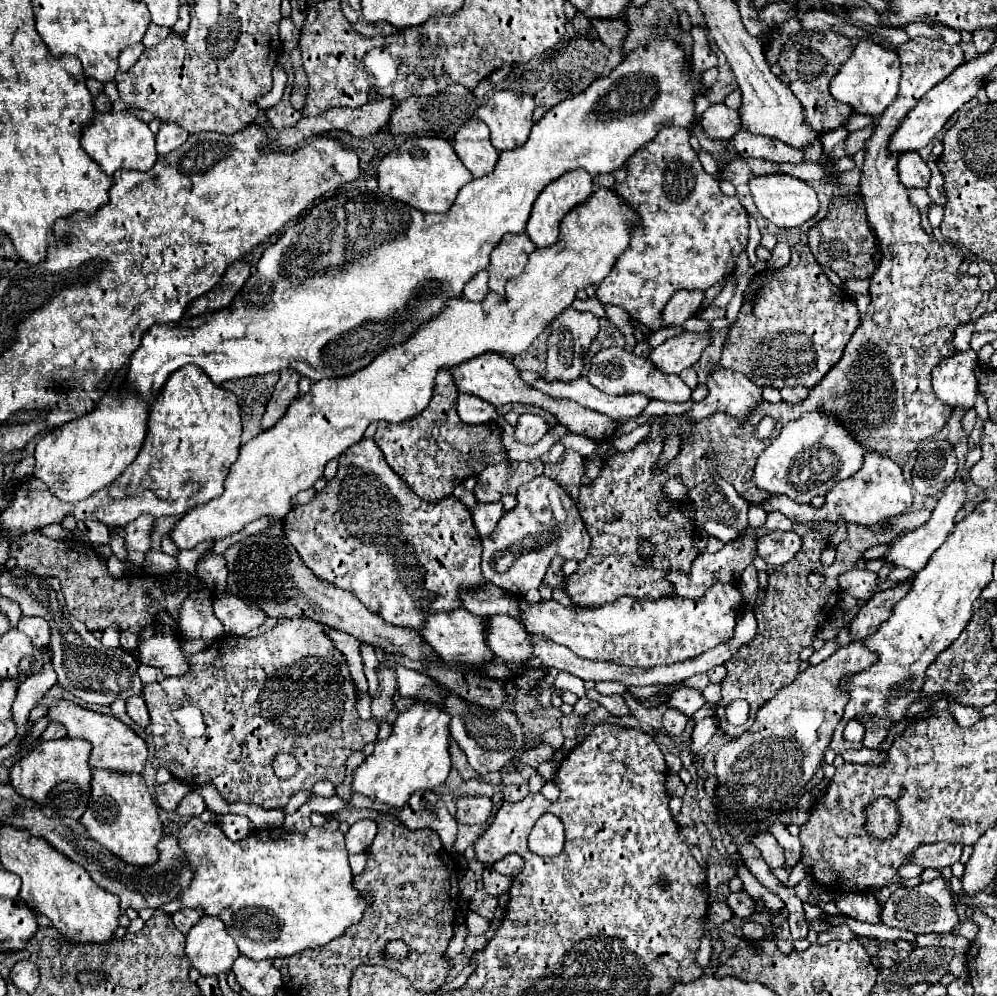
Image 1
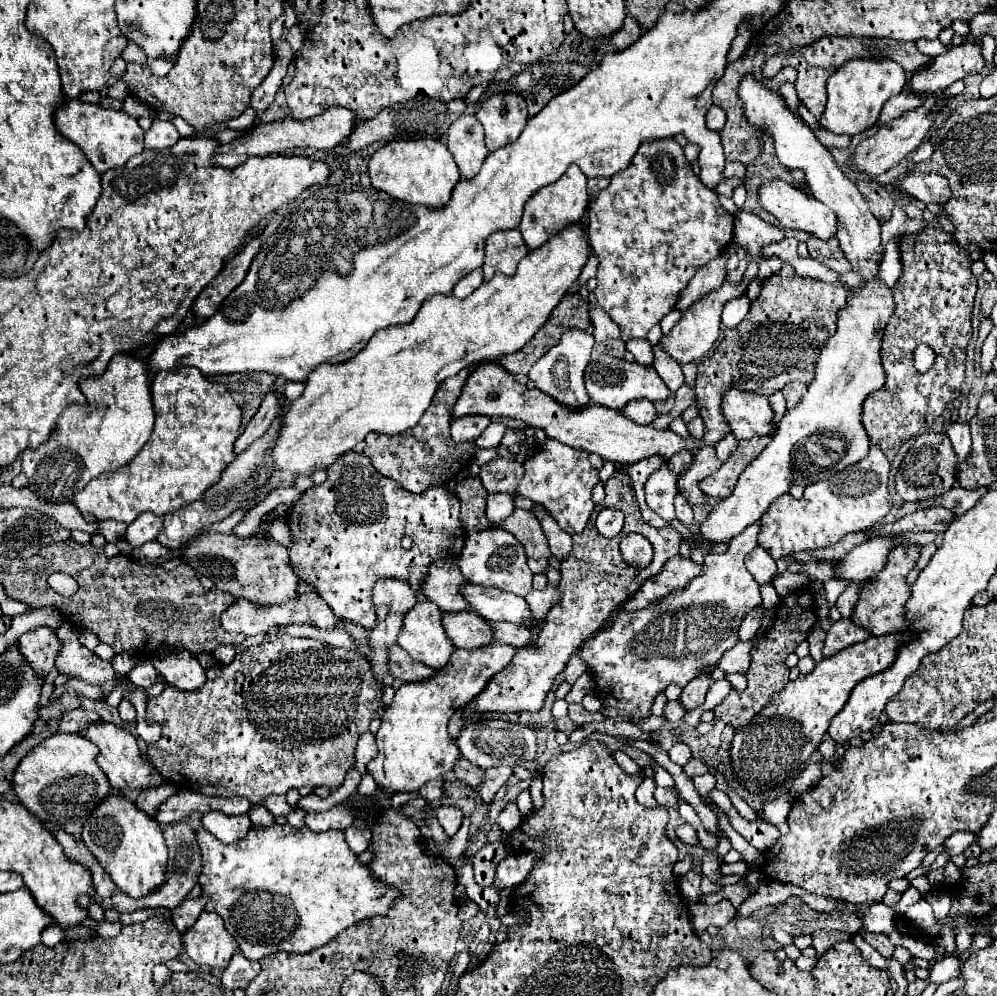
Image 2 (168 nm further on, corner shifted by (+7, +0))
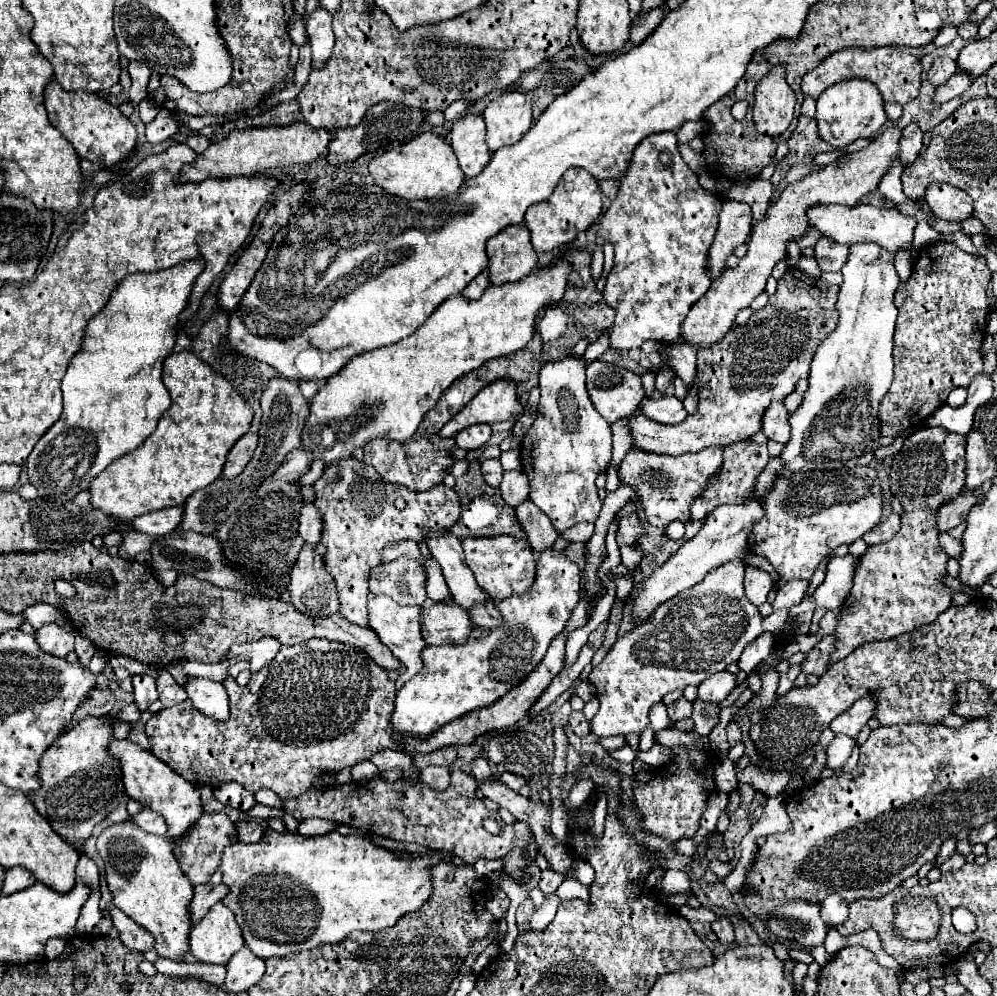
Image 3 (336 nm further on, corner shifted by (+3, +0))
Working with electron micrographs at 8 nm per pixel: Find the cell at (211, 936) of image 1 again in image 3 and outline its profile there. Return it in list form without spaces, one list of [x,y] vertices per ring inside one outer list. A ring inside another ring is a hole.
[[[214,904],[210,912],[190,930],[190,954],[206,964],[226,966],[232,954],[244,946],[240,926],[224,904]]]

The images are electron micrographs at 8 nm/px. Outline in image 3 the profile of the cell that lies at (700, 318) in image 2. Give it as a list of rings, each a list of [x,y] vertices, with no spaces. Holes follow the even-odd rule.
[[[888,126],[880,132],[866,148],[846,154],[830,164],[816,166],[812,164],[794,164],[786,178],[774,190],[768,206],[768,218],[756,222],[752,236],[748,240],[748,254],[740,260],[736,268],[726,270],[720,278],[712,280],[708,292],[690,308],[688,316],[682,322],[682,344],[710,348],[730,330],[736,312],[750,306],[750,302],[764,292],[766,280],[772,274],[772,268],[778,260],[786,256],[786,242],[798,238],[806,232],[806,206],[812,204],[846,204],[854,206],[864,194],[878,188],[882,176],[900,162],[900,136],[902,128]]]

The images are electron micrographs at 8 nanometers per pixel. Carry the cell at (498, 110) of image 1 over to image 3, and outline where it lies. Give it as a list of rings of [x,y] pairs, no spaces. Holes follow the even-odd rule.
[[[522,92],[502,94],[486,106],[482,116],[488,128],[486,144],[492,152],[516,144],[534,122],[532,104]]]

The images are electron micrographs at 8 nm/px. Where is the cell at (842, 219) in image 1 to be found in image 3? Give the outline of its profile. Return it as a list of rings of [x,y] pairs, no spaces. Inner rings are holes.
[[[822,236],[816,242],[816,260],[822,272],[840,272],[848,258],[848,246],[832,242],[830,238]]]

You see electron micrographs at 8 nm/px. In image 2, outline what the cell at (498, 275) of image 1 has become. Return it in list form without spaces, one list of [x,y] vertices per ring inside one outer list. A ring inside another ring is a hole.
[[[512,228],[504,232],[494,232],[486,238],[486,262],[482,266],[484,280],[492,280],[496,272],[514,276],[518,262],[528,254],[522,234]]]

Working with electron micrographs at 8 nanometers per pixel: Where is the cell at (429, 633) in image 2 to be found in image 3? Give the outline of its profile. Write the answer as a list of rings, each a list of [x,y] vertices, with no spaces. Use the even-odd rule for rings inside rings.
[[[368,596],[368,618],[370,618],[370,628],[378,634],[378,638],[394,652],[396,658],[402,660],[406,670],[410,672],[410,678],[418,674],[424,666],[422,662],[422,650],[428,646],[426,640],[422,638],[422,608],[420,606],[400,606],[392,598],[374,598]]]

